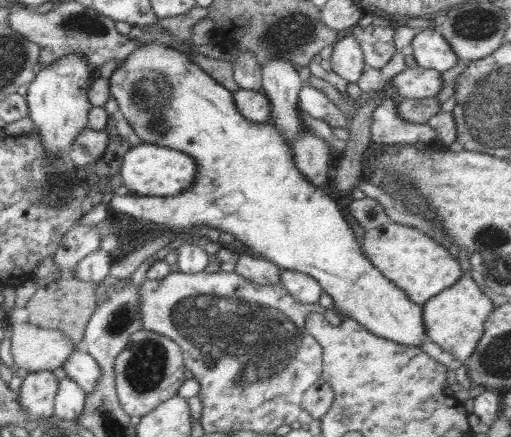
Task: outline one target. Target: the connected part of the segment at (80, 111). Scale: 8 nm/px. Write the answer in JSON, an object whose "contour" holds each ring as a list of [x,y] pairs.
{"contour":[[[71,52],[54,64],[40,67],[29,83],[26,100],[29,115],[39,132],[41,143],[48,155],[63,157],[80,133],[89,126],[88,115],[93,105],[88,101],[90,83],[97,76],[79,52]]]}

